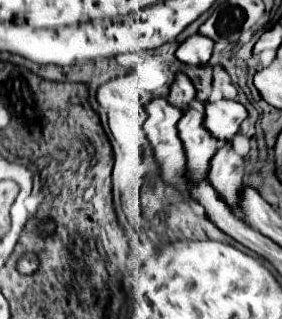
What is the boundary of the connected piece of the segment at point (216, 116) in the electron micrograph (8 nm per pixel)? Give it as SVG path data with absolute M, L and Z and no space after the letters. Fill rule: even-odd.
M220 100L220 102L206 102L206 118L204 128L224 144L230 144L240 130L240 124L248 118L248 112L242 104L234 100Z

